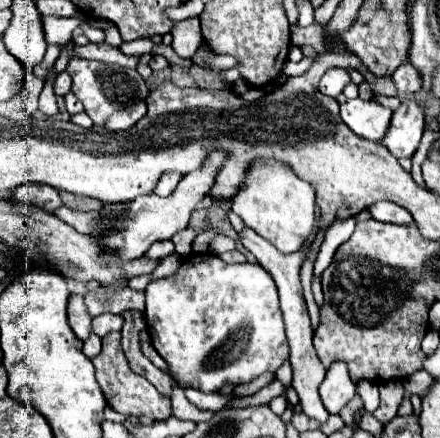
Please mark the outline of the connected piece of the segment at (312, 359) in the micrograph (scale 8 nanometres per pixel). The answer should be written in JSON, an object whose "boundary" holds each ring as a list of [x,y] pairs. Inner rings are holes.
{"boundary":[[[243,228],[239,238],[241,238],[241,244],[257,258],[257,262],[273,276],[273,280],[275,280],[275,284],[279,288],[287,340],[289,340],[289,346],[291,346],[289,362],[291,362],[291,368],[293,368],[293,388],[299,394],[299,404],[303,406],[303,412],[307,416],[311,416],[311,418],[315,418],[319,422],[327,422],[329,412],[325,410],[325,406],[323,406],[323,402],[319,398],[319,392],[317,392],[319,384],[325,378],[325,366],[321,364],[321,360],[317,358],[315,348],[313,348],[313,330],[311,330],[311,322],[309,322],[309,314],[307,314],[307,306],[305,306],[305,298],[303,298],[303,288],[301,288],[301,282],[299,282],[299,268],[301,268],[301,262],[307,256],[309,248],[293,252],[293,254],[281,254],[281,252],[277,252],[275,246],[271,246],[265,238],[257,236],[251,228]]]}

